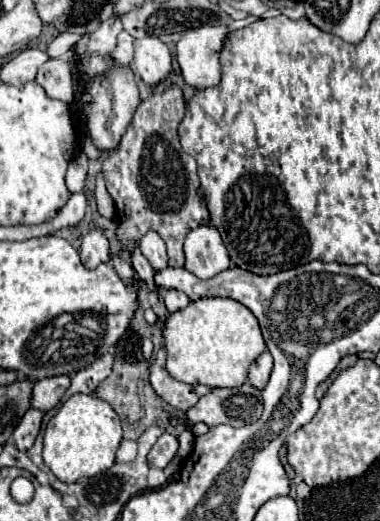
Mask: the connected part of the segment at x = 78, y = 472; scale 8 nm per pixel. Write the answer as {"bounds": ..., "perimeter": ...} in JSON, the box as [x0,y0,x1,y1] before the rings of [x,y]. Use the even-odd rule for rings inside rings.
{"bounds":[43,395,123,483],"perimeter":[[[73,395],[47,423],[43,439],[45,465],[63,483],[75,483],[81,477],[103,473],[115,463],[115,453],[121,445],[123,429],[117,413],[109,407],[109,403],[99,401],[99,397],[93,395]]]}

